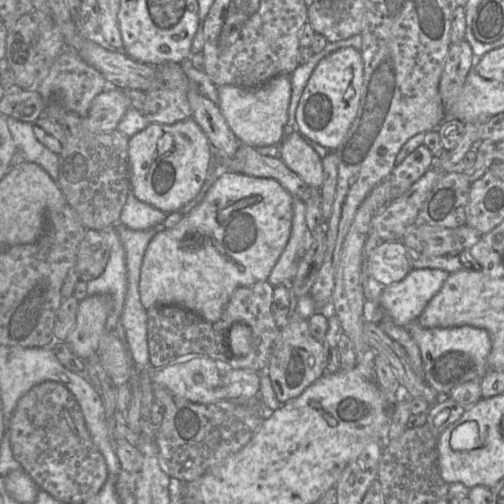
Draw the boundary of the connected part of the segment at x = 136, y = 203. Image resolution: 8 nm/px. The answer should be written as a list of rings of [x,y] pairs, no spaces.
[[[131,191],[121,212],[120,223],[132,230],[148,230],[161,227],[166,215],[163,211],[138,200]]]

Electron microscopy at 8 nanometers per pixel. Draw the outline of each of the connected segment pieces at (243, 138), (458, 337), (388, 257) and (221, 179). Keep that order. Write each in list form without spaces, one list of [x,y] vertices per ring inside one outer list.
[[[290,75],[276,76],[258,87],[218,86],[218,107],[240,143],[259,148],[279,145],[286,133],[291,98]]]
[[[417,320],[405,328],[419,347],[424,380],[441,396],[448,396],[454,387],[462,383],[472,380],[480,381],[490,370],[488,356],[492,343],[485,329],[468,325],[425,328]]]
[[[401,240],[382,241],[365,255],[364,275],[381,286],[401,281],[411,269]]]
[[[221,170],[206,196],[173,228],[161,227],[150,241],[146,250],[140,274],[139,295],[142,306],[148,310],[156,305],[177,305],[183,307],[208,322],[216,322],[222,315],[226,304],[236,288],[251,286],[268,279],[281,253],[290,238],[294,197],[275,179],[254,177],[232,171]]]

